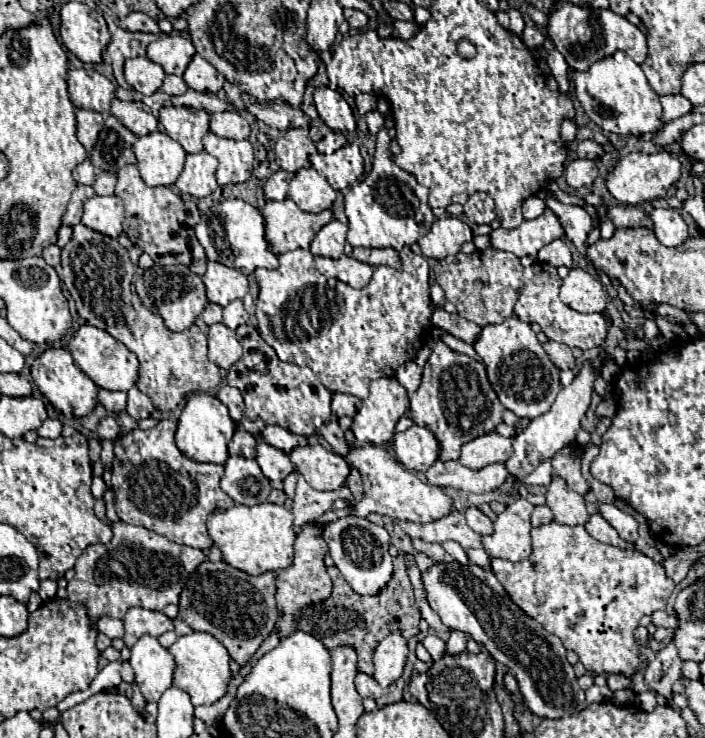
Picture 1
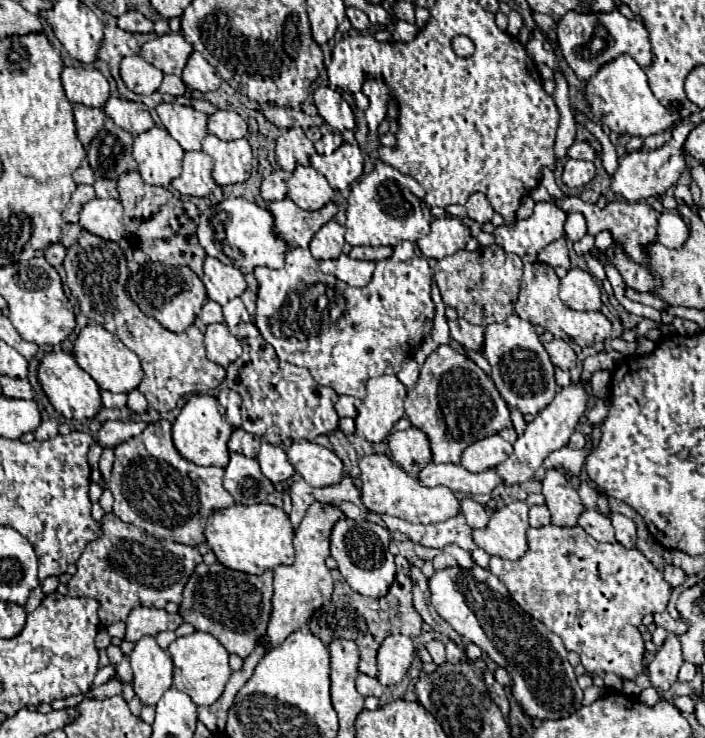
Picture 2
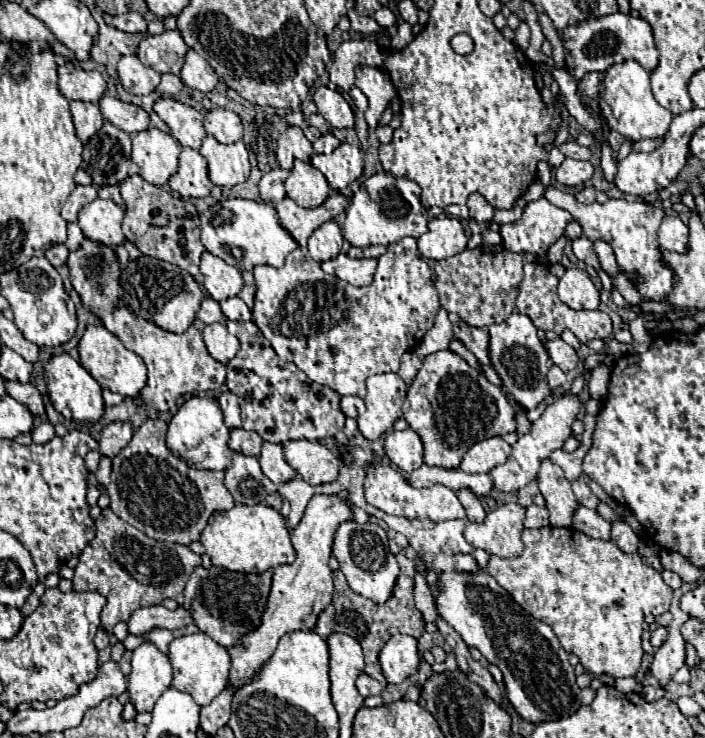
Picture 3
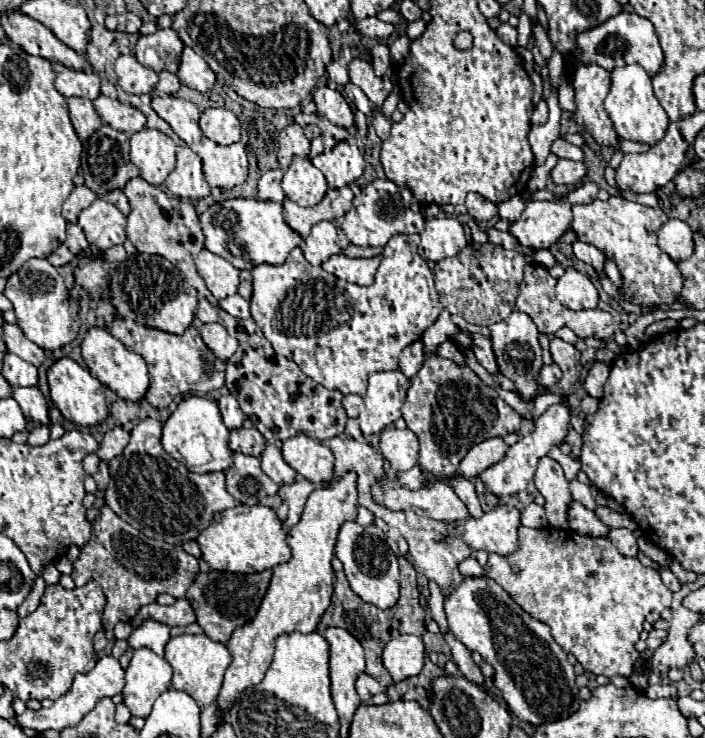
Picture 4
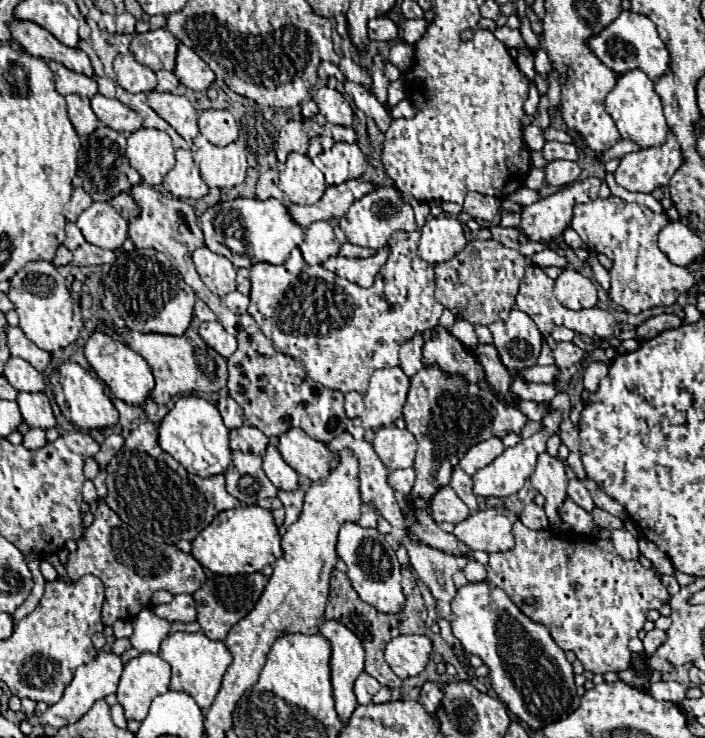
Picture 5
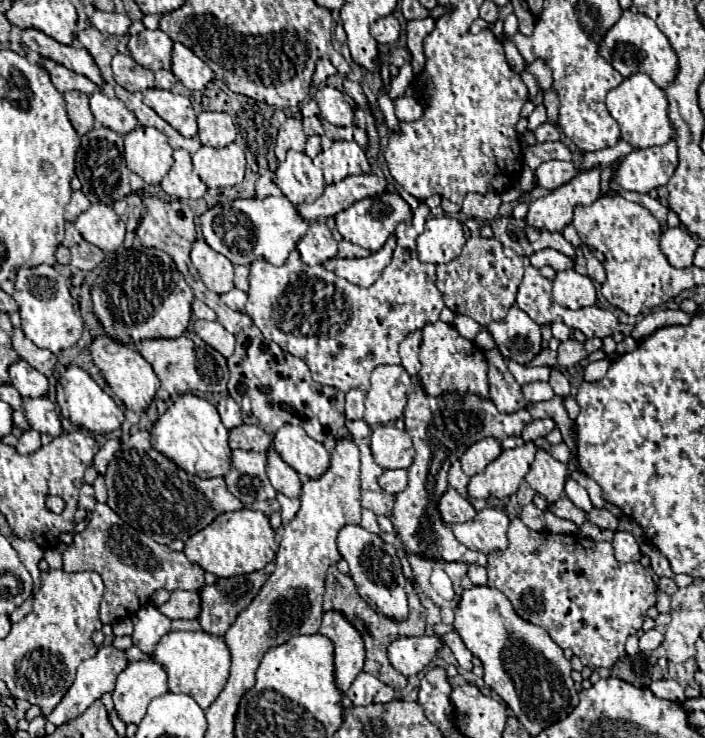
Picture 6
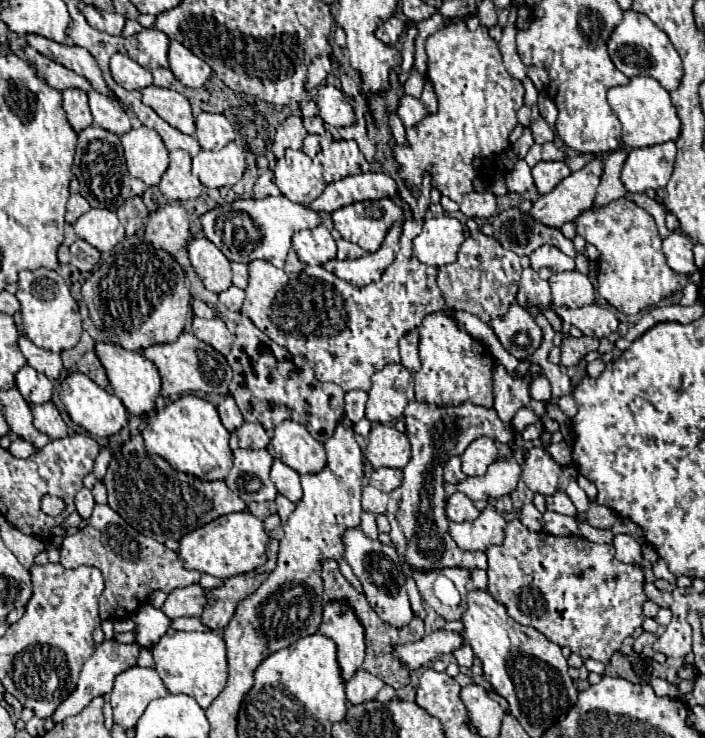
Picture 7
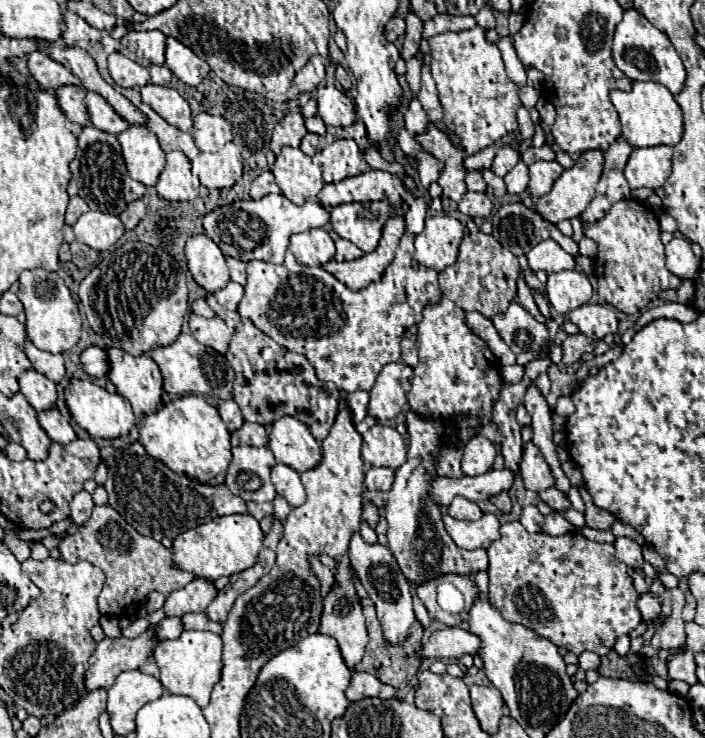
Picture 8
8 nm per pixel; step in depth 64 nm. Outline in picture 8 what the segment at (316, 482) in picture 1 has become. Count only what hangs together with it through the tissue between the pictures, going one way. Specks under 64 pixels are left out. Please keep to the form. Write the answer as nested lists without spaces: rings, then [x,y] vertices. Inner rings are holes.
[[[282,416],[270,426],[270,450],[274,458],[298,472],[314,468],[322,460],[322,452],[308,426],[292,416]]]

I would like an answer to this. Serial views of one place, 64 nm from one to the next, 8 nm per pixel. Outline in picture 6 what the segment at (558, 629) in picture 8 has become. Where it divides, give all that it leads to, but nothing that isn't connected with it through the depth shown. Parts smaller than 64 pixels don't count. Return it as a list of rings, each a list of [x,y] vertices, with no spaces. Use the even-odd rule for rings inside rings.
[[[516,518],[508,526],[508,548],[488,554],[488,588],[500,590],[514,606],[514,612],[548,632],[560,646],[570,648],[588,668],[612,668],[618,658],[626,656],[624,642],[642,628],[646,610],[656,604],[656,582],[640,562],[622,564],[614,558],[610,542],[594,542],[582,534],[552,534],[534,532],[526,526],[516,526]]]

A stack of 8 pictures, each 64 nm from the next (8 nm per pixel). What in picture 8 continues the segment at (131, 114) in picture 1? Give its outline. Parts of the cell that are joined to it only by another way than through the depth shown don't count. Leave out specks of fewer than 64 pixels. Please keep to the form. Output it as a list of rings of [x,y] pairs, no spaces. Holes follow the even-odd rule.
[[[86,92],[86,108],[90,114],[90,122],[94,128],[100,128],[108,134],[120,134],[124,132],[130,124],[118,116],[112,106],[96,92]]]

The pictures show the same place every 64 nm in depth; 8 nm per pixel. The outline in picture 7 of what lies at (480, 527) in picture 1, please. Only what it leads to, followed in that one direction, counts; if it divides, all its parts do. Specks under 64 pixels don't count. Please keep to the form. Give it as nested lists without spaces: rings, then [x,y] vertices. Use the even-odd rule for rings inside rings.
[[[452,456],[452,460],[448,460],[448,464],[444,464],[444,478],[446,482],[460,482],[466,478],[466,474],[460,470],[460,458]]]

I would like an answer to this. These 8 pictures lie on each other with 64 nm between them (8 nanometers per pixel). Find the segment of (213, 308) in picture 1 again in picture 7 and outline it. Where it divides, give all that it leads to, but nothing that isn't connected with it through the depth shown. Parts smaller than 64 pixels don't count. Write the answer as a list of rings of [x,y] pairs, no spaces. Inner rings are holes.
[[[194,298],[194,302],[192,302],[192,312],[196,314],[196,316],[200,316],[200,318],[214,318],[216,314],[214,314],[214,310],[212,308],[208,308],[202,300],[198,300],[198,298]]]

